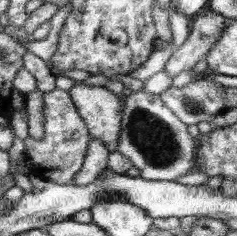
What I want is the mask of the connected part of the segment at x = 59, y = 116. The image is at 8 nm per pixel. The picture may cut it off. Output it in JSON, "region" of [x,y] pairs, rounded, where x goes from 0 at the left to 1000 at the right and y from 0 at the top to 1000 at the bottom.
{"region":[[[228,373],[219,386],[186,390],[177,436],[186,436],[177,462],[177,479],[186,479],[186,581],[152,589],[114,576],[97,593],[110,674],[127,674],[139,699],[122,720],[143,742],[169,742],[194,767],[253,788],[308,780],[304,758],[338,725],[363,665],[384,572],[287,386]]]}

